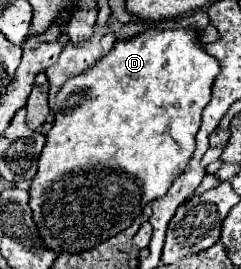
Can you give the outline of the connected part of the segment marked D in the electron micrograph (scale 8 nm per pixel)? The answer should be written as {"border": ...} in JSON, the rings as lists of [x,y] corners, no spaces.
{"border":[[[188,26],[188,28],[174,28],[174,30],[162,30],[162,28],[146,28],[144,32],[128,38],[128,40],[118,40],[114,44],[114,48],[100,60],[96,62],[92,68],[84,70],[80,76],[72,76],[68,82],[64,82],[64,86],[60,88],[58,96],[56,96],[56,106],[54,106],[54,126],[52,130],[46,134],[46,146],[38,158],[38,172],[32,178],[30,184],[30,208],[34,214],[34,222],[40,230],[40,236],[44,240],[44,244],[56,252],[66,250],[66,252],[82,252],[88,250],[96,244],[100,244],[106,238],[112,238],[116,234],[120,234],[122,230],[126,230],[132,220],[136,216],[142,214],[142,208],[164,196],[170,188],[170,184],[176,180],[176,176],[186,168],[188,160],[194,154],[196,148],[196,134],[200,128],[200,116],[204,106],[210,102],[212,98],[212,84],[214,78],[220,74],[220,62],[216,58],[212,58],[202,46],[200,46],[200,32],[196,26]]]}

